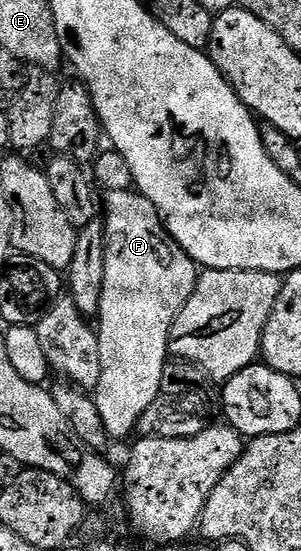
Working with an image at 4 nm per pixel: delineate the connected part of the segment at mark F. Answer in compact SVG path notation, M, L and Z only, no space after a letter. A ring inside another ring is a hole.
M135 190L107 193L102 200L102 219L104 222L104 233L106 234L106 282L102 282L102 302L100 303L100 314L98 317L98 335L100 337L98 350L102 350L102 378L98 378L94 399L98 406L98 414L102 414L102 422L106 422L106 430L109 437L116 441L126 439L131 432L135 433L139 429L140 419L146 414L150 402L154 402L160 396L160 383L162 382L164 366L170 360L168 339L170 338L172 323L178 318L182 306L186 306L190 294L196 289L198 265L195 260L191 260L188 257L186 250L182 250L182 246L178 246L178 242L164 227L164 222L160 218L160 211L154 206L154 202L150 202Z

